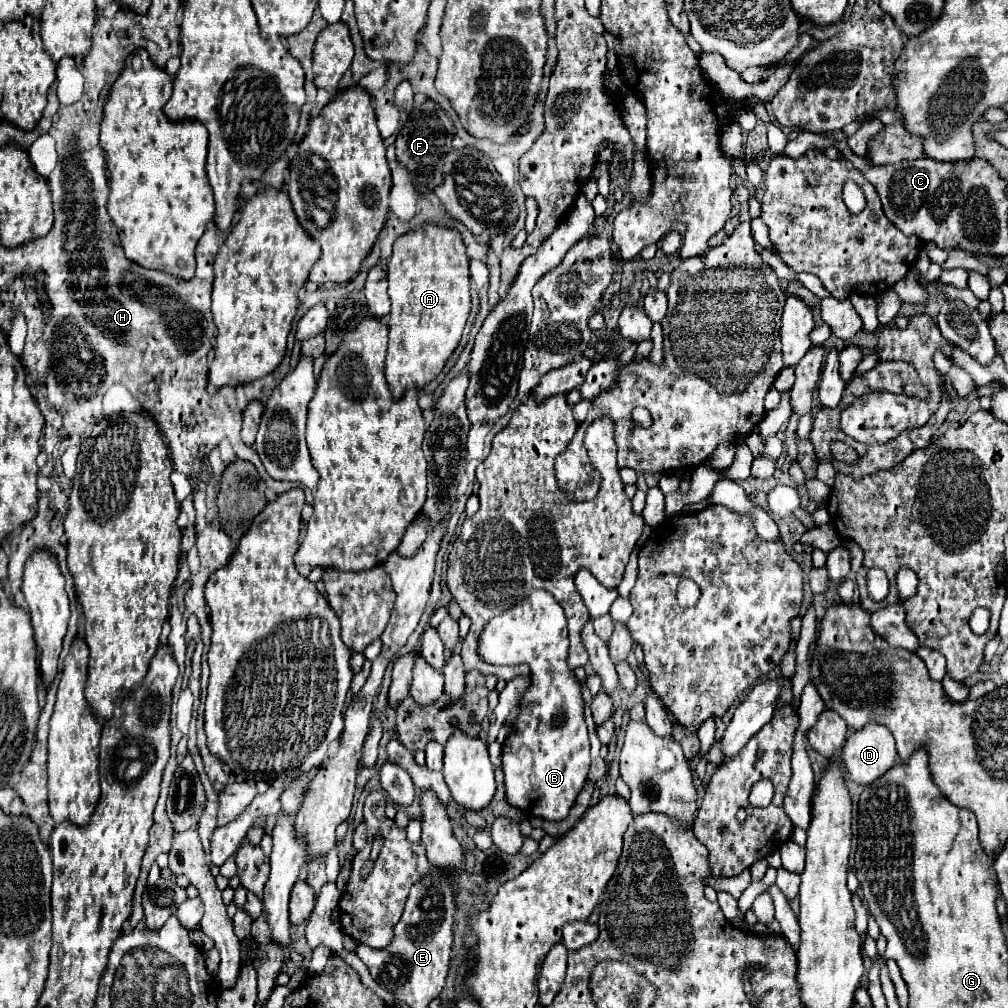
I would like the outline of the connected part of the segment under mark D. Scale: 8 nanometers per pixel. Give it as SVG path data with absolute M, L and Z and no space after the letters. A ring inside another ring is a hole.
M864 725L848 733L842 747L842 761L854 783L868 785L884 775L898 759L894 737L884 725Z

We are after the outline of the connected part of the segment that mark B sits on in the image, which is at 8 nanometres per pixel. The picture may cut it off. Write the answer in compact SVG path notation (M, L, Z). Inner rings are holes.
M532 591L512 609L492 617L478 637L478 655L492 665L530 665L530 687L502 747L506 801L546 821L566 819L590 769L590 739L580 681L568 665L568 621L548 591Z

